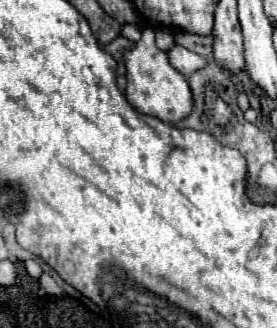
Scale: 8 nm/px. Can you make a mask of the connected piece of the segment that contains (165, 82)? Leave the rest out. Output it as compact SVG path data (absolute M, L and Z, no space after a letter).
M150 28L142 30L140 42L136 42L136 46L128 50L124 58L126 58L126 78L128 78L126 98L138 112L150 114L168 124L176 124L192 112L194 102L188 80L170 64L166 52L156 48L154 30Z

